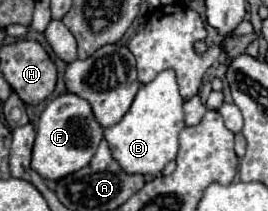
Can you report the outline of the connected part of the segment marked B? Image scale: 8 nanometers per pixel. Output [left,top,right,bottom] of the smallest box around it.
[105,69,185,175]

